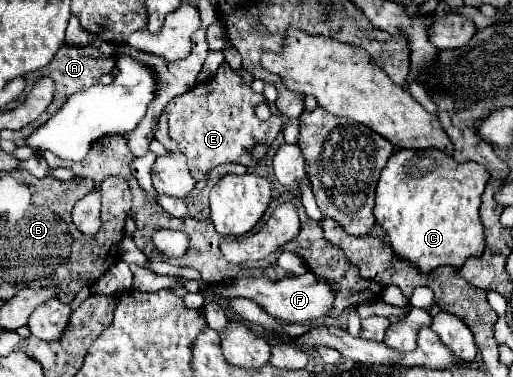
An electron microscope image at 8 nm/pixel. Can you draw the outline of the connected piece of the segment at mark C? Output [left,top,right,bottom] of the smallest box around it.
[373,149,487,273]

